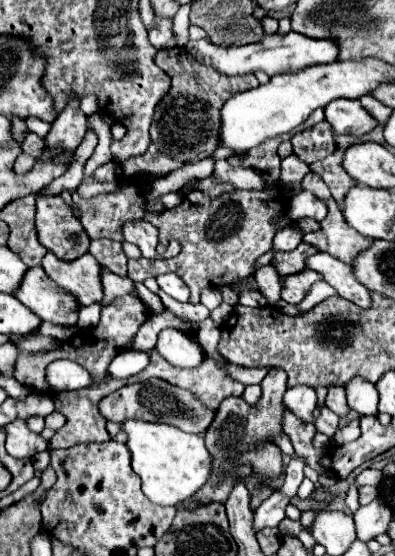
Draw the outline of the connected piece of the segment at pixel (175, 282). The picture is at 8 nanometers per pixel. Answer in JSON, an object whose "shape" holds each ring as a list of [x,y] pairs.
{"shape":[[[162,274],[162,276],[156,278],[156,282],[158,282],[158,286],[166,294],[170,294],[172,298],[176,298],[178,302],[188,302],[190,292],[188,292],[188,286],[184,284],[184,280],[180,276],[176,276],[176,274]]]}

